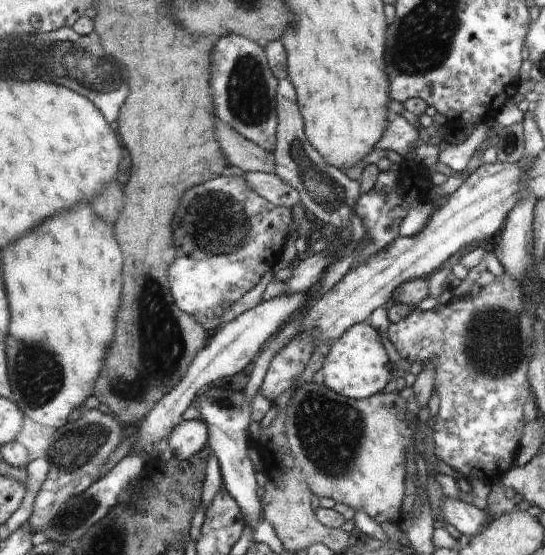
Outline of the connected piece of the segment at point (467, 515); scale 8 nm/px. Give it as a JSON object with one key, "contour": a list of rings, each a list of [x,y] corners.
{"contour":[[[447,496],[445,500],[442,500],[442,516],[444,525],[452,525],[462,535],[470,538],[479,534],[491,519],[486,510],[479,510],[460,499]]]}

